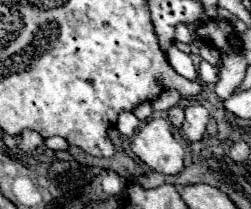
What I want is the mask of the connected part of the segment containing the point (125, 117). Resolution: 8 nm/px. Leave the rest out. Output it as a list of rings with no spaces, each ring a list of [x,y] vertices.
[[[122,111],[117,119],[115,128],[124,136],[129,138],[132,137],[132,134],[135,134],[136,128],[139,128],[141,121],[136,118],[136,116],[130,111]]]

